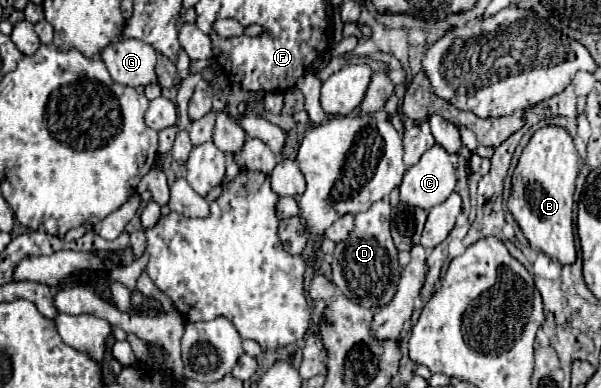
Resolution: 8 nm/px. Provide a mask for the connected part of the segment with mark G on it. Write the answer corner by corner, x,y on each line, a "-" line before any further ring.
124,38
122,42
108,46
102,52
102,60
112,80
124,86
136,88
158,82
158,76
154,72
156,50
140,40

